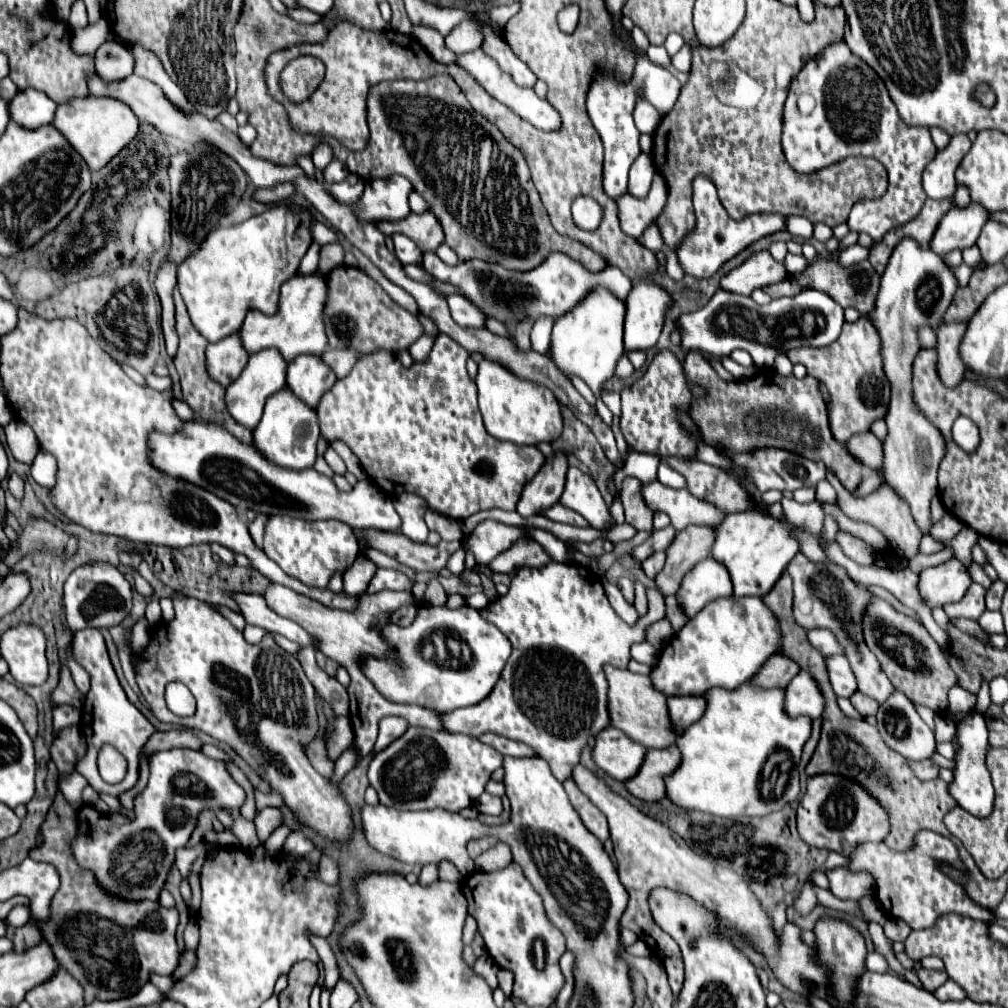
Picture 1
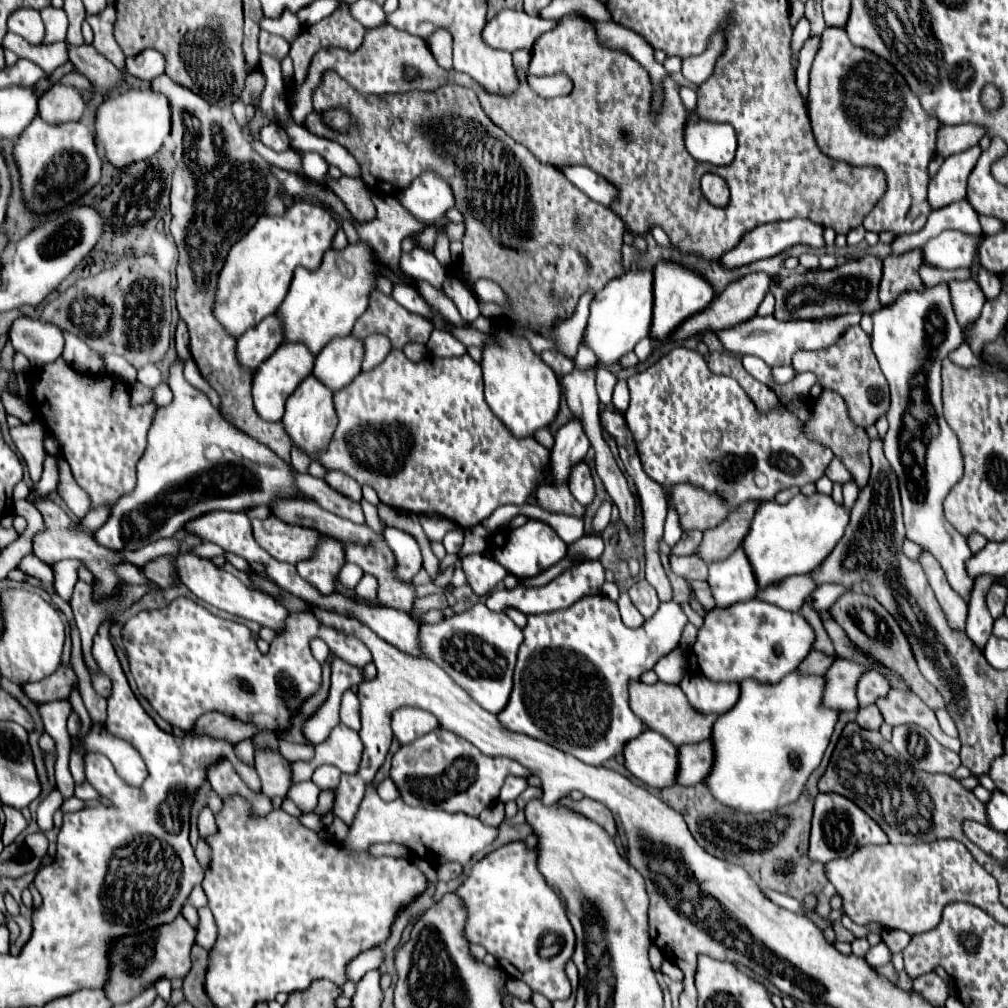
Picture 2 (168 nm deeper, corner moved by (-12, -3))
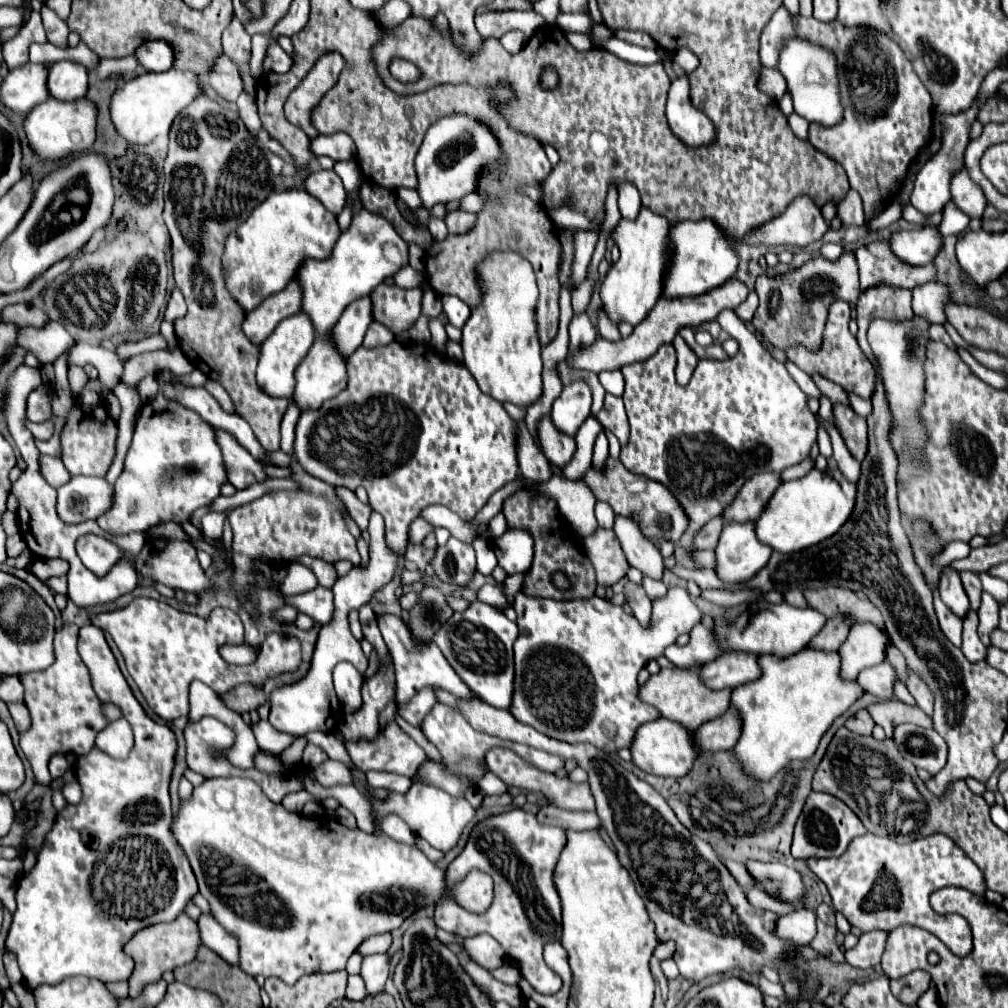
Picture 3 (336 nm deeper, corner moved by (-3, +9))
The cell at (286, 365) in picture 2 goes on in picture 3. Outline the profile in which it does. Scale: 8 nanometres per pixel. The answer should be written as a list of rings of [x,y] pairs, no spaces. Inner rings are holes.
[[[304,312],[290,316],[288,320],[282,320],[276,326],[276,332],[272,332],[272,336],[268,336],[268,340],[264,340],[262,344],[262,354],[260,354],[260,362],[258,362],[258,384],[260,388],[272,396],[272,398],[292,398],[294,386],[296,386],[296,378],[294,378],[294,370],[296,364],[300,364],[300,360],[308,354],[308,348],[314,342],[314,328],[312,322],[308,320],[308,316],[304,316]]]

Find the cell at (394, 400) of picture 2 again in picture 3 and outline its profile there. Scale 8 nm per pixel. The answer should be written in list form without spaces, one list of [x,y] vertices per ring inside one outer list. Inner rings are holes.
[[[392,342],[388,346],[380,348],[364,348],[360,346],[350,358],[348,358],[348,388],[340,392],[336,398],[324,402],[320,408],[312,412],[302,412],[298,424],[296,424],[296,440],[294,440],[294,456],[300,462],[300,466],[310,474],[316,476],[318,480],[328,482],[330,486],[342,486],[348,490],[356,490],[358,486],[366,488],[370,506],[372,510],[380,512],[386,522],[386,544],[396,552],[396,556],[404,556],[408,548],[408,528],[414,518],[420,516],[420,512],[432,504],[442,504],[456,512],[462,520],[472,520],[476,512],[488,502],[488,498],[502,488],[504,484],[516,480],[518,476],[518,462],[516,462],[516,422],[506,414],[502,404],[496,404],[490,396],[484,396],[480,392],[478,384],[474,382],[472,374],[464,364],[456,364],[450,358],[442,356],[436,348],[432,346],[402,346],[398,342]]]

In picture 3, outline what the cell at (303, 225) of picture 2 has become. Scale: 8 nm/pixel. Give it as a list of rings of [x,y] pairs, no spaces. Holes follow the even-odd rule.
[[[288,188],[274,192],[240,224],[226,240],[224,266],[226,286],[234,300],[250,312],[264,298],[284,290],[292,282],[306,258],[326,260],[340,236],[336,216],[328,212],[306,188]]]

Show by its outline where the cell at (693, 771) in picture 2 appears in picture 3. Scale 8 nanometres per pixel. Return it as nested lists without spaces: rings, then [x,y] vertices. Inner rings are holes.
[[[728,708],[722,716],[702,724],[694,732],[696,746],[702,748],[702,752],[718,752],[718,750],[730,750],[736,746],[736,740],[740,738],[742,720],[736,708]]]

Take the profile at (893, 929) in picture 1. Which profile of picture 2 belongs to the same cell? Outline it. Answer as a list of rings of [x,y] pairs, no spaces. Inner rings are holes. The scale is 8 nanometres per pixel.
[[[883,930],[881,932],[881,940],[891,948],[893,954],[905,950],[905,946],[909,944],[911,936],[907,932],[897,932],[897,930]]]

